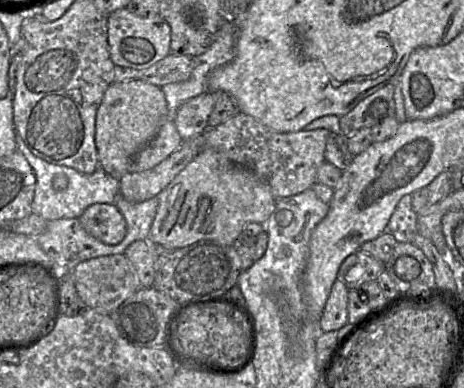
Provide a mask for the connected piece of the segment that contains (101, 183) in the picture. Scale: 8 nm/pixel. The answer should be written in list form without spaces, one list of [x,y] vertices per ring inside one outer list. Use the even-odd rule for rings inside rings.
[[[16,136],[16,141],[17,150],[24,155],[36,176],[36,187],[32,203],[33,213],[41,216],[46,221],[55,221],[67,218],[79,218],[93,204],[115,203],[116,197],[120,193],[120,180],[112,177],[102,167],[98,167],[91,174],[81,173],[71,167],[52,164],[36,157],[30,152],[19,136]],[[60,173],[67,176],[68,186],[63,191],[56,191],[53,188],[52,180],[55,175]]]

